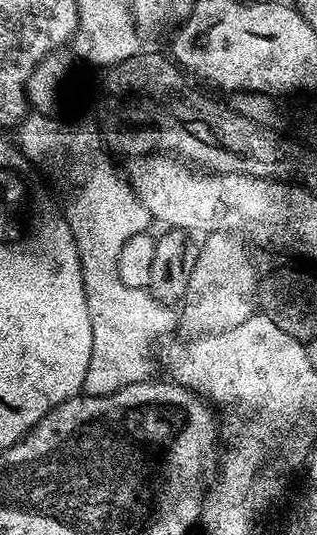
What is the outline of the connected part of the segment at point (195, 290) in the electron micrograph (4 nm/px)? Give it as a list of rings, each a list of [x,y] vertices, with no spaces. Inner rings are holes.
[[[213,233],[204,241],[207,242],[202,242],[193,275],[189,277],[187,293],[183,296],[181,308],[178,310],[178,328],[184,329],[191,339],[221,335],[225,331],[233,331],[233,327],[241,327],[241,323],[245,323],[256,312],[257,290],[261,285],[261,277],[259,281],[255,274],[255,261],[247,254],[248,246],[240,238],[230,233]]]

